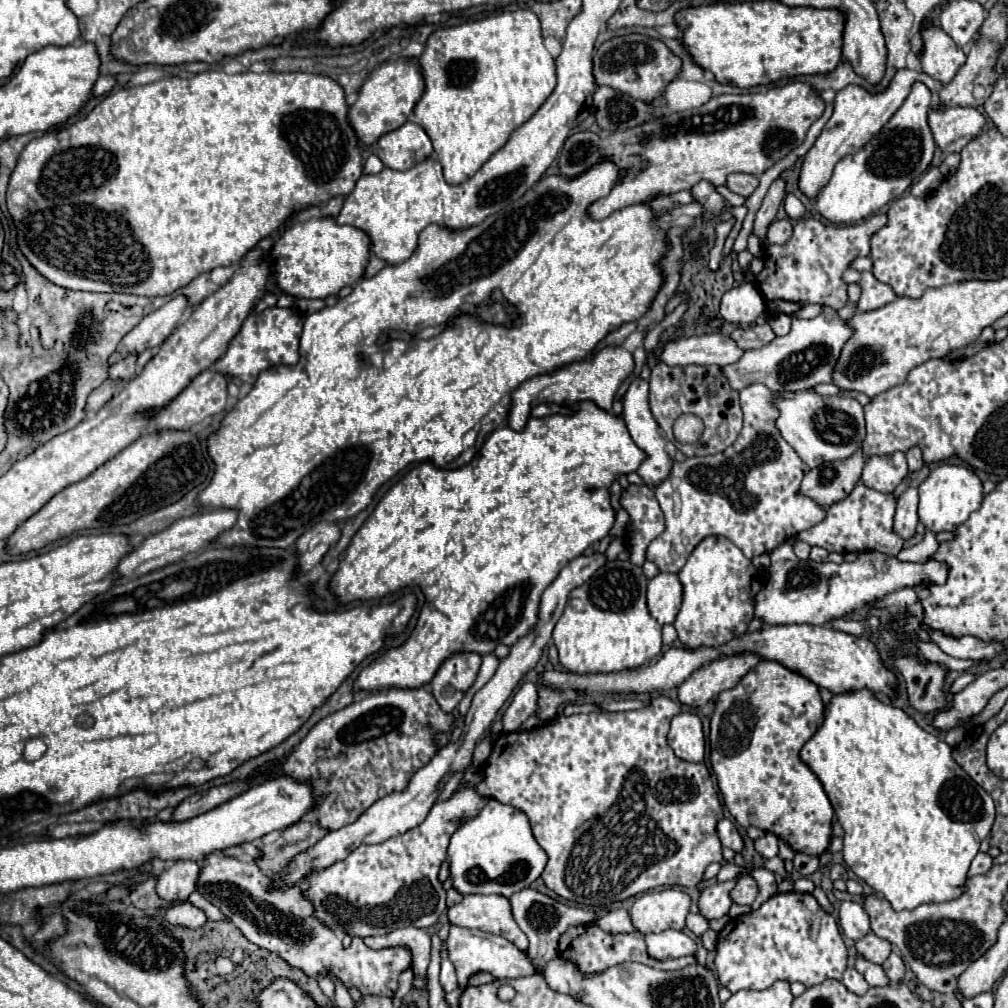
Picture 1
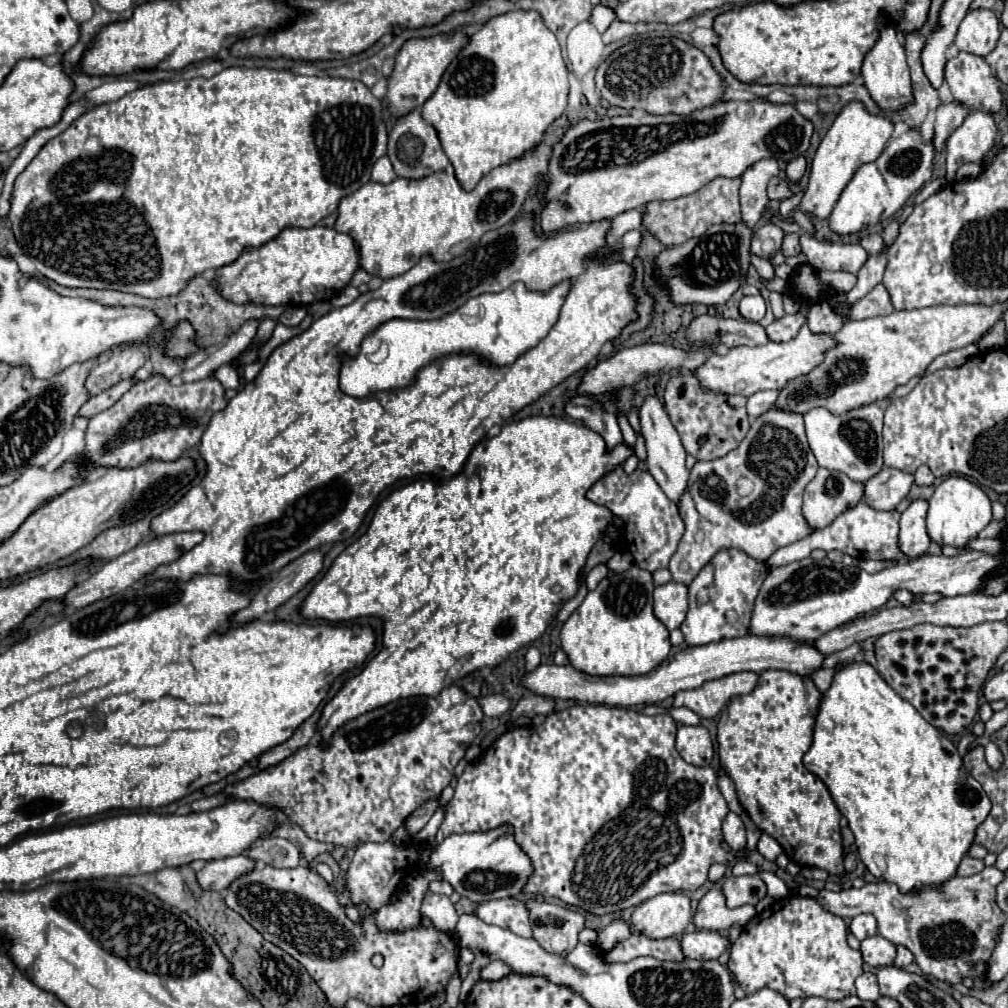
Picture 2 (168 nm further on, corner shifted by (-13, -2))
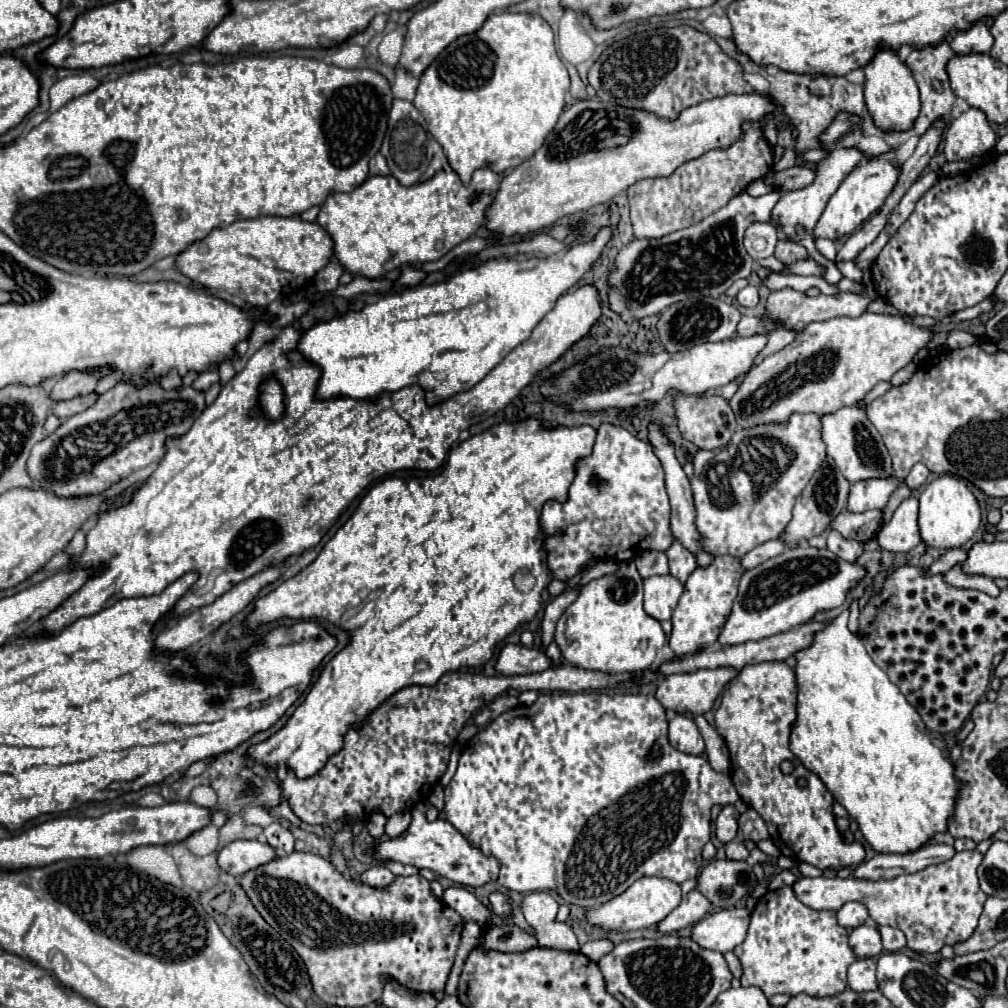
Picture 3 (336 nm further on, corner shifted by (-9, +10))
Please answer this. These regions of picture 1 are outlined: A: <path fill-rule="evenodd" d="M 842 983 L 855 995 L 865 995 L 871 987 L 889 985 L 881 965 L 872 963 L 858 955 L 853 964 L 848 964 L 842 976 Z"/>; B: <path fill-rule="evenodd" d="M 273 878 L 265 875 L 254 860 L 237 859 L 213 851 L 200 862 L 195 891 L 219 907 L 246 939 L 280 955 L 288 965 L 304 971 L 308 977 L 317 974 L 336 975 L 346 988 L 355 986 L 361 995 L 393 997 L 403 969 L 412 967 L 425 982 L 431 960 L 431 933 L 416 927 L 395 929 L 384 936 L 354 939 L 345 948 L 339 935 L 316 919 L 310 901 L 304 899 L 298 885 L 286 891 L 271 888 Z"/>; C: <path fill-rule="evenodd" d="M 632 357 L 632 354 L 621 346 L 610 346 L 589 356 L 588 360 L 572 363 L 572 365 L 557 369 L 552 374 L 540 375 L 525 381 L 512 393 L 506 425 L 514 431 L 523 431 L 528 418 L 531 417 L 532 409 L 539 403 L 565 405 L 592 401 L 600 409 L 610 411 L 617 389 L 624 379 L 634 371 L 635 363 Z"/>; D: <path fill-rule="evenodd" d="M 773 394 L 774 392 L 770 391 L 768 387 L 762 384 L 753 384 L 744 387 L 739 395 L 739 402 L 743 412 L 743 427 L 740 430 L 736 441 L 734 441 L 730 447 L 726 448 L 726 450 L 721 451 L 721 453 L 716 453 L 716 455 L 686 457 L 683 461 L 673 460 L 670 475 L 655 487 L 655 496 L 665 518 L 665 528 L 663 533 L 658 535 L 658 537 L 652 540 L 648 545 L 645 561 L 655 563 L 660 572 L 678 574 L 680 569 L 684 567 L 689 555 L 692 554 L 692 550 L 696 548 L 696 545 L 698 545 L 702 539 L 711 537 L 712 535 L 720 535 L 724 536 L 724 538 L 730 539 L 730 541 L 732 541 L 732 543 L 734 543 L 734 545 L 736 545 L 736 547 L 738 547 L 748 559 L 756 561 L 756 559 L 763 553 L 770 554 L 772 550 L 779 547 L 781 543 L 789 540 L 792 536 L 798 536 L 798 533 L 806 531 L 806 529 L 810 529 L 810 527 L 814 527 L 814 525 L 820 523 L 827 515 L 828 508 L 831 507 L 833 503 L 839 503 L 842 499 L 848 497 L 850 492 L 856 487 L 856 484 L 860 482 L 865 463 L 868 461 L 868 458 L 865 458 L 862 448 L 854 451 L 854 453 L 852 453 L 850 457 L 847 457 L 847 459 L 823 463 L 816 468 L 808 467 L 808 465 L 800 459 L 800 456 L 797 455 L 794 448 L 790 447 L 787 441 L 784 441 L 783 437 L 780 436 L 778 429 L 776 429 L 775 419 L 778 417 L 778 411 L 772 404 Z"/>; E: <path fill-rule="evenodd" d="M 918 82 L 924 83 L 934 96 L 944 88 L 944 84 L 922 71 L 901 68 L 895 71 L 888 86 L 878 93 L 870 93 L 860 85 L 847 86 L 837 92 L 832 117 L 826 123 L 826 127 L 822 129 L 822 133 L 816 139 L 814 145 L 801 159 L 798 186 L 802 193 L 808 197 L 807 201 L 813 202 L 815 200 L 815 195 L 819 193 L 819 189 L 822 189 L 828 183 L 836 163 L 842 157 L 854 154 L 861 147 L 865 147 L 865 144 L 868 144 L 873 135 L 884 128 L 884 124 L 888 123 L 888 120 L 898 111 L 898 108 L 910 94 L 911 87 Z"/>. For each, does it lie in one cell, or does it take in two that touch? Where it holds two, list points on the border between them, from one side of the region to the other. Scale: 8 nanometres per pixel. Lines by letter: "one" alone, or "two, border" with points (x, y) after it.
A: two, border (853, 963), (862, 975), (870, 987)
B: two, border (363, 939), (363, 942), (373, 949), (403, 946), (411, 956), (411, 965)
C: one
D: two, border (811, 468), (800, 480), (799, 490), (827, 508)
E: one

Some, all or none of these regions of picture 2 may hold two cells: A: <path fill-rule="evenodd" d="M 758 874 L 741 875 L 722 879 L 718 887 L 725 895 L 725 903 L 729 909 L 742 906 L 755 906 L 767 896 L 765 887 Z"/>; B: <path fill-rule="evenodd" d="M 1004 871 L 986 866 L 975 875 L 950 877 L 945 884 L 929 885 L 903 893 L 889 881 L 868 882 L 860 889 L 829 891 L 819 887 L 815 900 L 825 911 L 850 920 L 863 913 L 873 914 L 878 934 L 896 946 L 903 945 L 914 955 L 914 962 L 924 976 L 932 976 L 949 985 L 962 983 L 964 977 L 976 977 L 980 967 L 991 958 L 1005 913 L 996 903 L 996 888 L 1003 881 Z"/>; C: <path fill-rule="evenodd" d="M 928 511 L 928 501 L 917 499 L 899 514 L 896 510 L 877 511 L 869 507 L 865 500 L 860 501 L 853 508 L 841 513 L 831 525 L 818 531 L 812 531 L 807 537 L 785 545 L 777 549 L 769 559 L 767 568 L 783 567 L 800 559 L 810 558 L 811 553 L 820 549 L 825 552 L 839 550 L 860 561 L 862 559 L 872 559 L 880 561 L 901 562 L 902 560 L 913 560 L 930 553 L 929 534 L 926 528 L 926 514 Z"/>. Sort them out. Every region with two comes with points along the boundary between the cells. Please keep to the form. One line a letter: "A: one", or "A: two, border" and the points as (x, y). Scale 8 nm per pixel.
A: one
B: one
C: two, border (900, 514), (897, 544), (905, 558)

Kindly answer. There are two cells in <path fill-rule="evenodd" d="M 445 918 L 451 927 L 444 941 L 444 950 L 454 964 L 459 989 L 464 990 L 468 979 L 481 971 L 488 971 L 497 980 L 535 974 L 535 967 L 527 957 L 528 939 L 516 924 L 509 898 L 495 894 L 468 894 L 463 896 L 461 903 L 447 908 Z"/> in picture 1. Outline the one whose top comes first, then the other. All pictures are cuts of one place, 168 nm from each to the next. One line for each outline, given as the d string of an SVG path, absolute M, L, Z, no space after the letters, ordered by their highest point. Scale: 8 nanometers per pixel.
M502 895L463 896L461 903L447 908L445 918L451 925L501 935L510 943L514 943L520 951L528 950L528 939L516 924L509 898Z
M451 925L449 935L444 941L444 950L447 952L448 959L454 964L459 989L461 990L467 987L468 979L475 973L480 973L481 971L488 971L497 980L529 977L529 975L535 974L535 967L529 961L527 952L520 951L514 943L510 943L510 941L507 941L501 935L486 933L479 929Z

